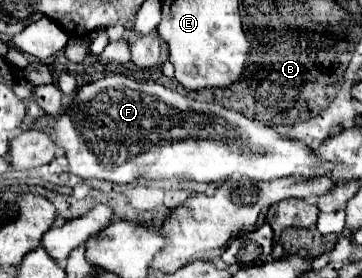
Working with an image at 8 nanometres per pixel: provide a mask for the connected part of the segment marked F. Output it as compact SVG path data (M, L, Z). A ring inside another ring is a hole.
M114 74L114 76L106 76L102 80L96 80L96 82L80 86L78 92L76 92L74 102L58 116L58 120L54 124L52 138L54 138L56 146L64 150L68 166L70 166L70 172L74 176L80 176L80 178L100 178L100 180L110 180L110 182L116 182L116 184L128 184L128 182L132 182L136 178L170 178L170 176L188 176L190 180L196 180L196 182L222 182L222 180L230 178L234 172L238 172L242 176L248 176L252 180L272 180L272 178L280 178L280 176L318 178L318 176L326 176L326 174L332 172L332 166L320 162L314 156L312 148L308 148L304 142L288 138L288 136L282 136L272 126L266 126L260 120L248 120L244 114L240 114L236 110L226 110L220 104L208 104L208 102L190 100L190 98L180 96L178 92L172 92L172 90L160 86L160 84L154 84L154 82L138 82L136 88L122 88L118 82L120 82L118 74Z

